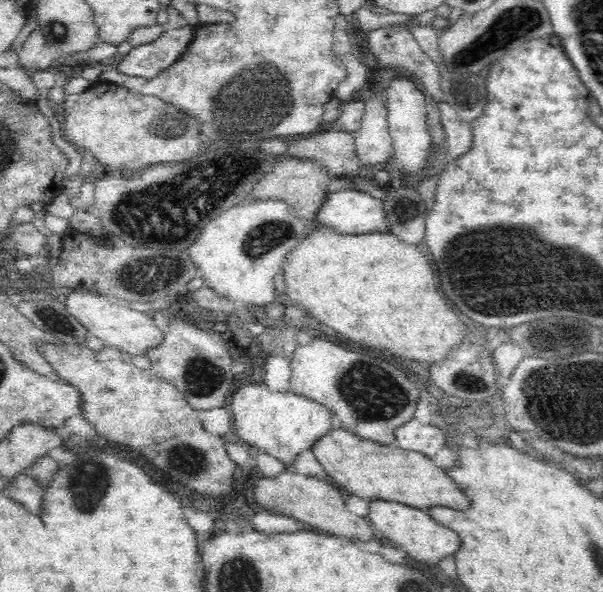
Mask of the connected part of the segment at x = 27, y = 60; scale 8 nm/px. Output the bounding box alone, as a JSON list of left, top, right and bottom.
[16,31,57,71]

